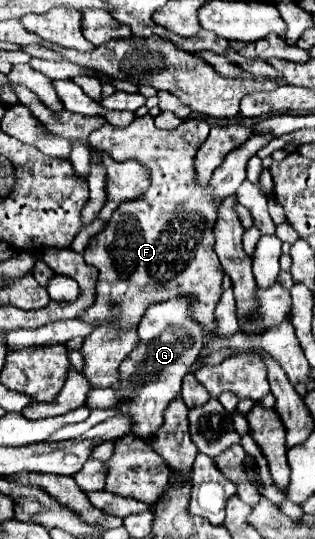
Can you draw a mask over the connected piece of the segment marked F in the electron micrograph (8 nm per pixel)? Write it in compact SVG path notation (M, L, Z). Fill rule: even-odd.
M146 114L142 118L134 118L134 122L126 128L104 124L102 128L94 130L88 136L92 150L102 150L104 154L112 156L116 162L138 160L138 162L146 164L152 170L152 184L136 200L122 204L112 214L106 230L100 236L94 236L94 244L84 250L86 262L96 266L100 270L100 276L98 276L96 300L86 312L80 314L80 320L88 322L92 326L114 322L112 304L116 304L116 306L120 306L118 324L122 330L128 330L128 328L136 328L140 324L148 306L170 300L170 298L188 296L188 298L192 298L188 314L192 316L192 320L196 320L202 326L204 336L214 336L218 332L214 310L222 296L222 278L224 278L224 270L220 268L218 256L214 252L214 224L218 220L218 212L212 204L212 188L198 186L194 182L196 180L194 156L196 156L200 144L206 140L206 136L192 136L192 126L194 126L192 122L194 120L182 122L178 128L162 132L150 122L150 114ZM152 274L172 274L172 278L166 282L158 282L156 278L152 278Z

